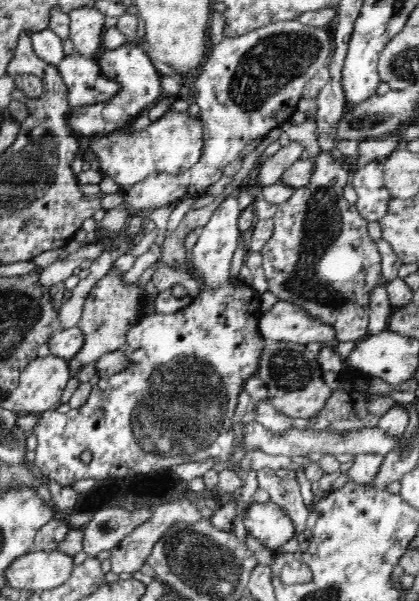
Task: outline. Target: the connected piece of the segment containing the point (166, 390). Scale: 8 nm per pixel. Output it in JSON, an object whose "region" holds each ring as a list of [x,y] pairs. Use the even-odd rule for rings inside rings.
{"region":[[[236,193],[227,197],[222,201],[220,206],[214,210],[210,222],[201,228],[201,235],[196,242],[196,246],[192,248],[189,254],[189,269],[194,272],[194,278],[198,279],[201,283],[209,286],[208,290],[200,292],[194,298],[191,303],[185,308],[170,314],[157,314],[142,316],[138,324],[128,331],[126,336],[126,345],[124,349],[124,355],[130,359],[131,362],[126,368],[123,368],[120,372],[109,376],[105,380],[97,383],[92,387],[89,397],[84,405],[77,409],[71,409],[66,413],[58,413],[56,409],[46,410],[46,412],[38,412],[40,415],[39,423],[33,428],[33,433],[37,438],[37,447],[32,453],[33,461],[41,472],[51,482],[56,482],[64,487],[71,486],[78,481],[89,480],[92,484],[100,483],[108,477],[112,478],[126,478],[130,474],[144,474],[153,472],[154,470],[160,470],[160,468],[173,468],[176,465],[183,465],[189,462],[204,462],[204,460],[217,460],[217,462],[228,462],[232,459],[234,446],[234,429],[232,424],[234,422],[234,409],[238,402],[238,396],[243,389],[243,383],[257,374],[258,366],[260,364],[260,358],[263,354],[263,349],[267,346],[268,342],[260,335],[258,328],[258,318],[260,318],[262,312],[260,311],[260,293],[253,290],[251,286],[242,283],[241,281],[232,282],[232,276],[230,275],[230,267],[232,257],[237,249],[237,239],[239,238],[239,219],[241,211],[239,208],[238,198]],[[82,452],[90,452],[92,454],[92,460],[89,464],[85,464],[80,459]]]}

